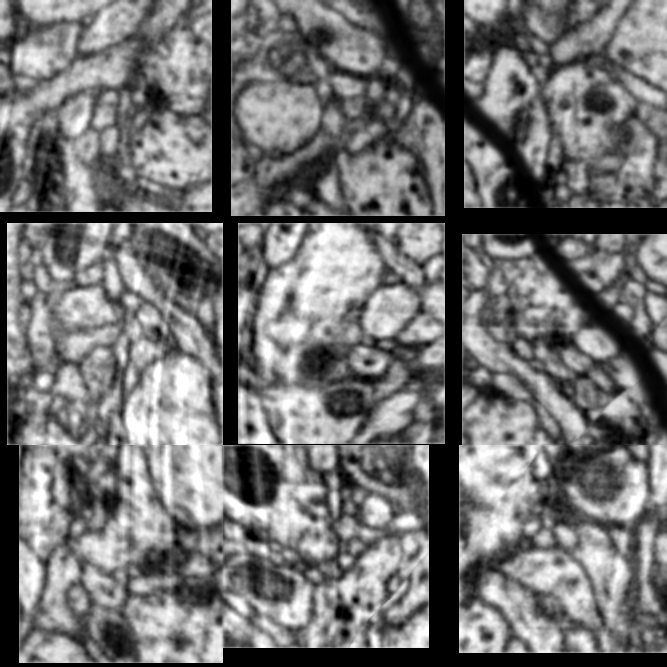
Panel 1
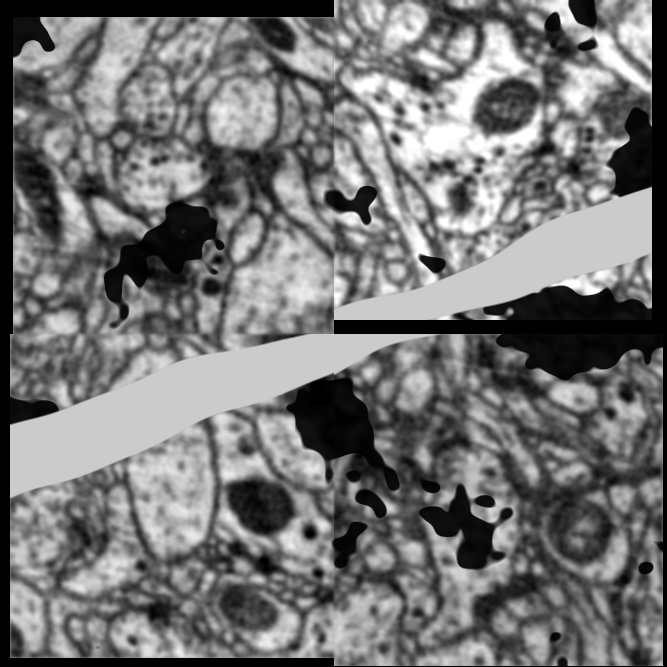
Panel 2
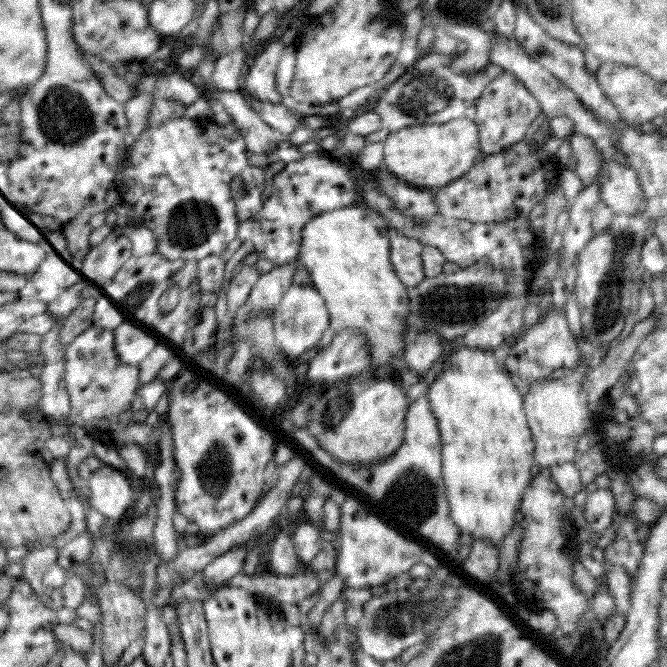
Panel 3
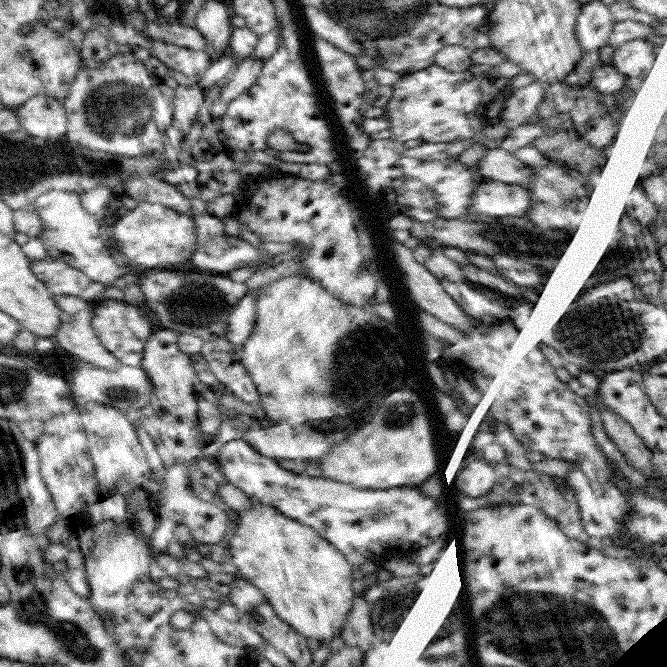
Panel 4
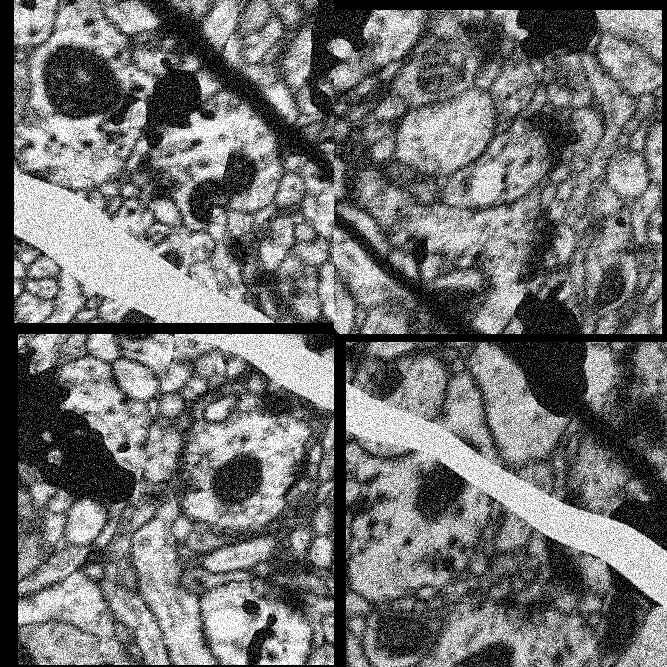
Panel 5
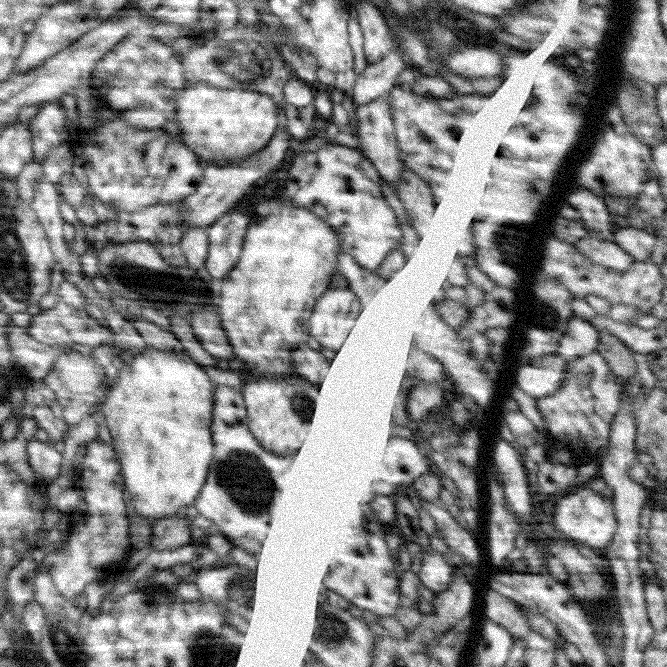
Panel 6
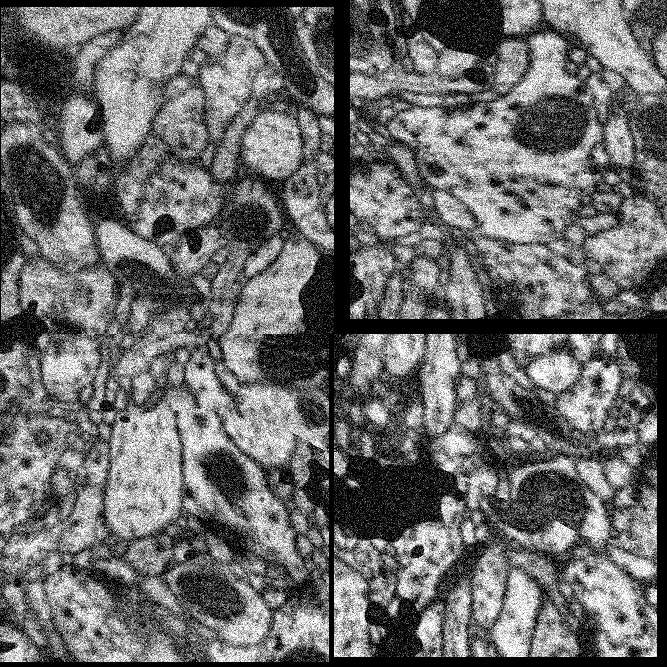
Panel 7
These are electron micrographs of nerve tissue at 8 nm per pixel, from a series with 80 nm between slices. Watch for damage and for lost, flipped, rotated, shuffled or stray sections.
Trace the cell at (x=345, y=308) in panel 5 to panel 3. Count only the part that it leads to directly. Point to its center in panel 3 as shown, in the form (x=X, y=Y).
(x=301, y=317)

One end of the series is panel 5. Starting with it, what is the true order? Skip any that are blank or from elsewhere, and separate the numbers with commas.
5, 3, 6, 1, 2, 7, 4

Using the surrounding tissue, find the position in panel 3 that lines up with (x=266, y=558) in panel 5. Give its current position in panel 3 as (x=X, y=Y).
(x=253, y=562)

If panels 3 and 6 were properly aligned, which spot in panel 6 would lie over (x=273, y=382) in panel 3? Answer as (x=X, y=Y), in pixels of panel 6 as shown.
(x=409, y=400)

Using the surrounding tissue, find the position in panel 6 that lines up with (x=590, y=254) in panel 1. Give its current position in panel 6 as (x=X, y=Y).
(x=617, y=261)

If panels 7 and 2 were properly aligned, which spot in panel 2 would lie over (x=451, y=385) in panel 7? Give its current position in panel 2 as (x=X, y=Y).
(x=469, y=412)

